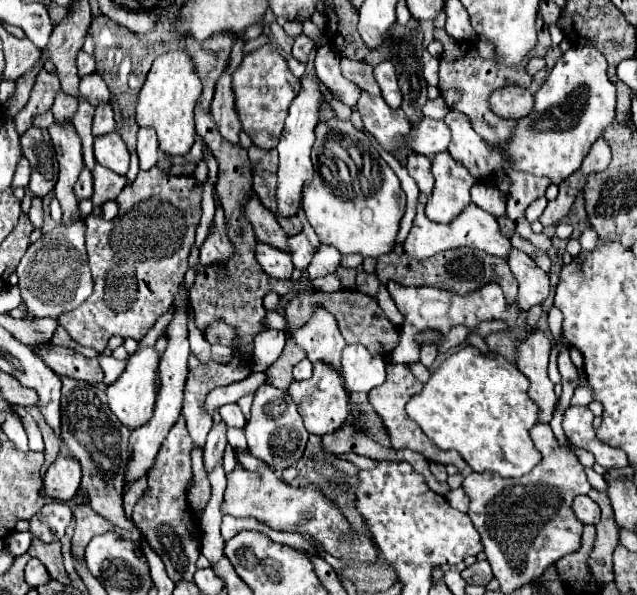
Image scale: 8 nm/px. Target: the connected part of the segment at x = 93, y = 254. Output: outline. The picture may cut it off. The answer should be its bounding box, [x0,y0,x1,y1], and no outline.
[58,167,200,353]

